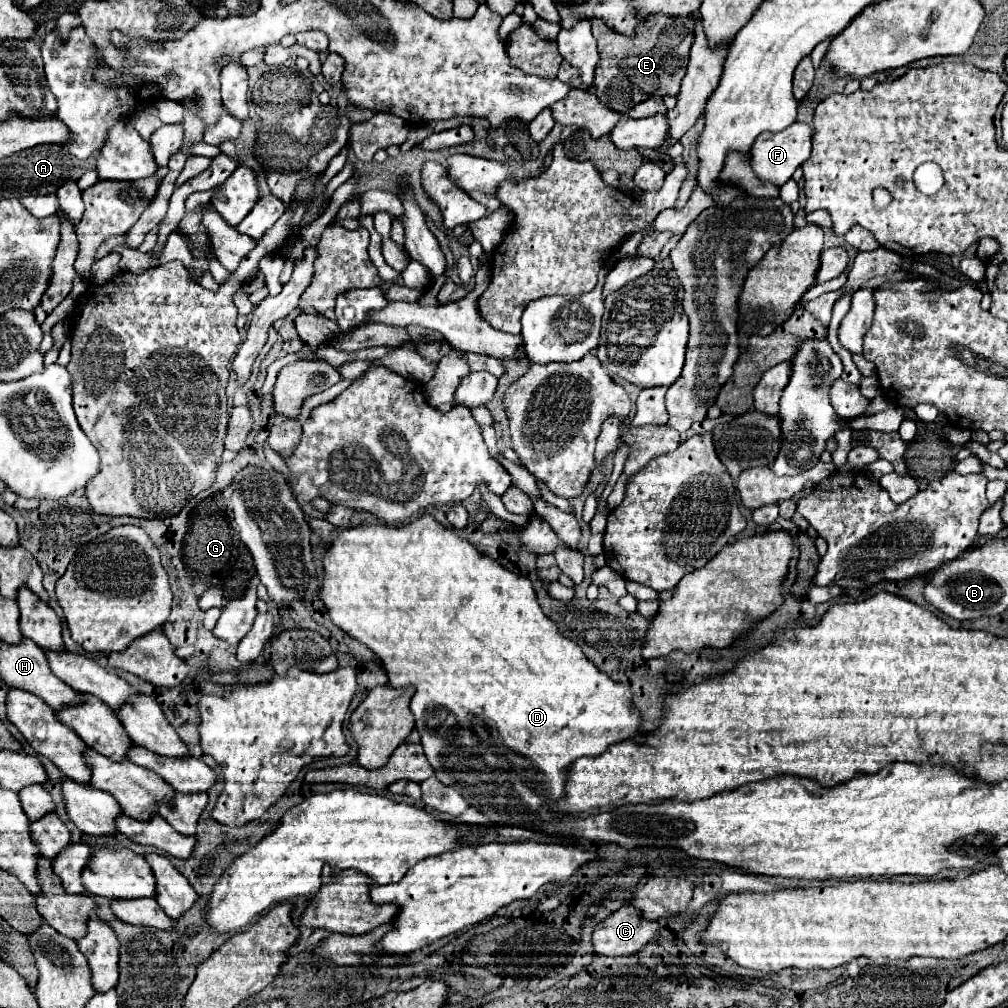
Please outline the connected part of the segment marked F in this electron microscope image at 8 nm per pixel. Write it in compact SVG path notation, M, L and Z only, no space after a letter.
M792 123L790 127L772 133L766 131L762 135L758 135L758 139L752 145L752 169L758 175L758 179L762 181L770 181L772 185L784 185L792 173L810 157L812 151L812 129L806 123Z

